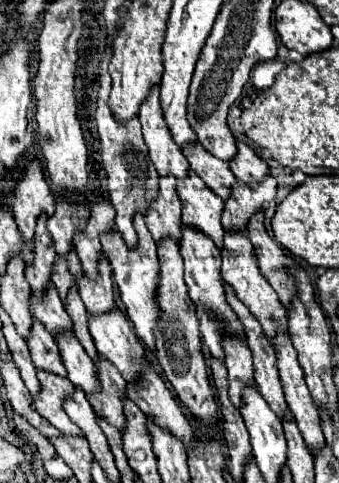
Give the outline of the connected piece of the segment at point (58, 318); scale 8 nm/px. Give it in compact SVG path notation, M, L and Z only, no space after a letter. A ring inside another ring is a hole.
M51 287L43 299L31 297L31 301L33 301L33 317L41 321L49 333L53 335L73 333L73 321L69 319L65 305L61 303L55 287Z

